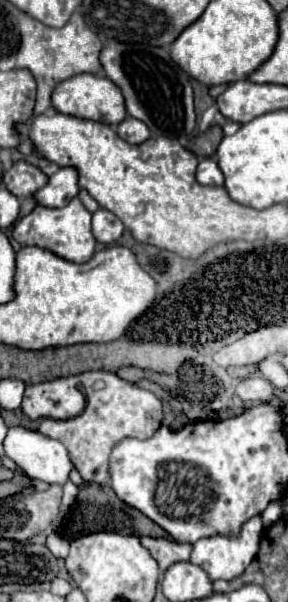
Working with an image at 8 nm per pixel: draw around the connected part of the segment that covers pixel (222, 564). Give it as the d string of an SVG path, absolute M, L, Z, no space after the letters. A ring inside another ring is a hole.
M254 517L250 519L244 527L242 527L242 533L238 537L206 537L206 539L200 539L194 543L192 547L192 555L190 555L190 561L198 567L202 567L208 577L212 581L216 579L234 579L234 577L240 577L244 573L244 569L250 565L250 561L256 557L258 553L258 541L262 537L262 519L260 517Z

